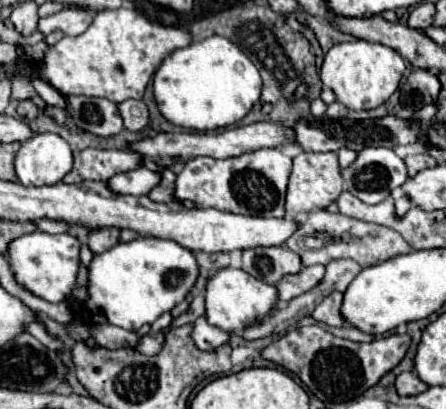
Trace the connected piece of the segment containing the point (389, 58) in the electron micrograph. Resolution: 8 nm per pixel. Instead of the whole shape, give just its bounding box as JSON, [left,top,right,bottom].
[321,40,405,112]

